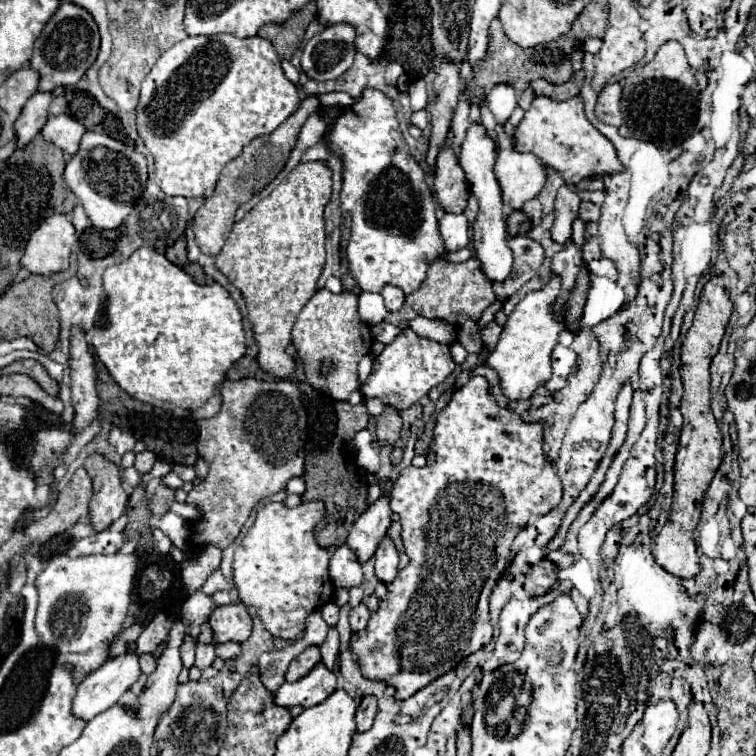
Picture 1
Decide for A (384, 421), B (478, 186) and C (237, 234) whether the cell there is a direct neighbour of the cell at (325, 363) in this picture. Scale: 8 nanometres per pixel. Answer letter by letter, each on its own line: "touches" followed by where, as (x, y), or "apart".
A: apart
B: apart
C: touches (299, 314)

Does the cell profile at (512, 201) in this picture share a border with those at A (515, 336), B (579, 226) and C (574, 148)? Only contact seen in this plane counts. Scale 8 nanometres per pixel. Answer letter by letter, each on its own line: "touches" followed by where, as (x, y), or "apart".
A: apart
B: apart
C: touches (527, 152)

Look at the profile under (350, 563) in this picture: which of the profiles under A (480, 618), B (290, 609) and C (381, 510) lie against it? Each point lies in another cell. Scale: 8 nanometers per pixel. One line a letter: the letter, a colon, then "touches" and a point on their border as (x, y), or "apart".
A: apart
B: touches (329, 572)
C: touches (354, 551)

